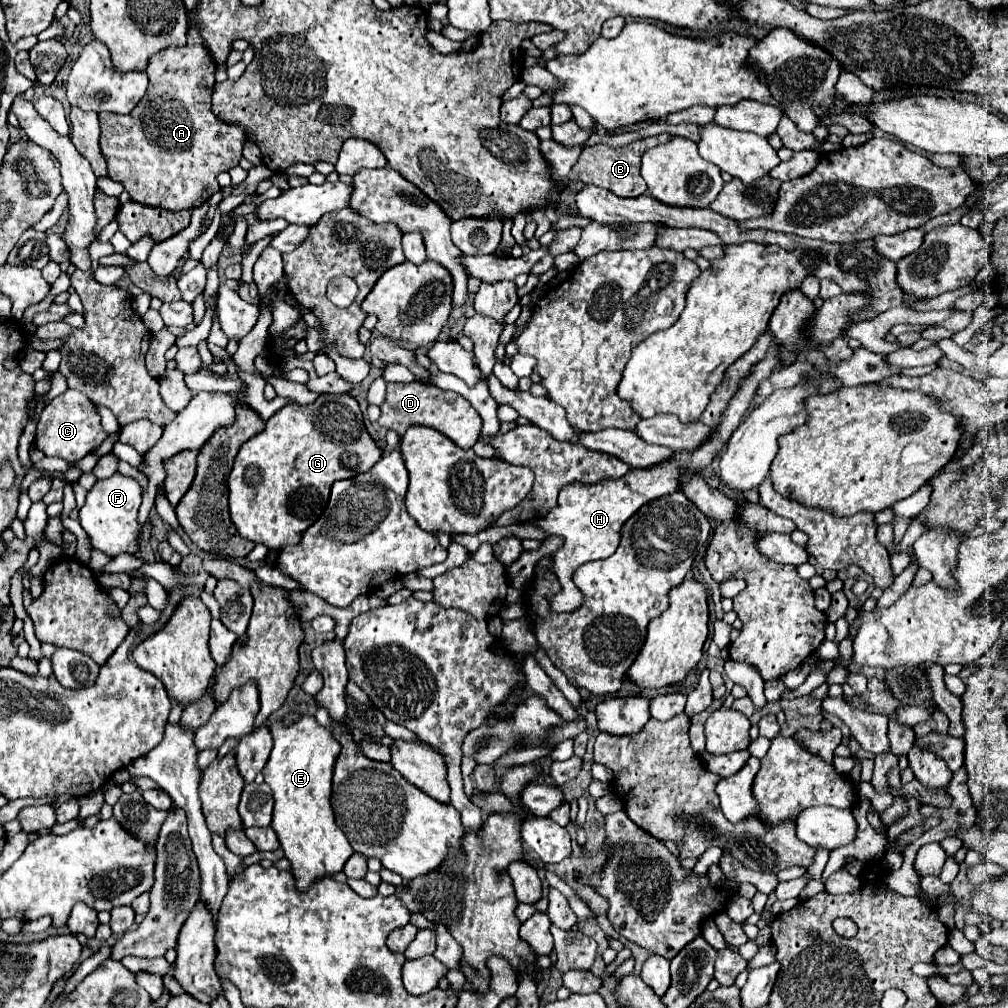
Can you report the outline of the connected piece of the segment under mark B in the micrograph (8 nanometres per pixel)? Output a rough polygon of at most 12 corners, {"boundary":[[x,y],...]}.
{"boundary":[[655,135],[625,147],[583,147],[573,177],[619,197],[647,191],[643,151]]}

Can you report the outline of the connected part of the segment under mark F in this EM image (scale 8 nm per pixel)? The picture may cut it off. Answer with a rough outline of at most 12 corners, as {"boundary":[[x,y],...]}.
{"boundary":[[99,479],[79,511],[93,547],[137,553],[141,487]]}

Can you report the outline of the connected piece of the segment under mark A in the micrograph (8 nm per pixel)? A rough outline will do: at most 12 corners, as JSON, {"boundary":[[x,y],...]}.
{"boundary":[[199,33],[149,59],[129,115],[99,113],[133,201],[199,207],[245,131],[213,115]]}

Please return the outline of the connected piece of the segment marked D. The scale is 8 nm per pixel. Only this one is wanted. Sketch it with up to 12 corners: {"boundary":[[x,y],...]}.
{"boundary":[[421,381],[387,383],[377,423],[413,425],[471,449],[481,417],[467,399]]}

